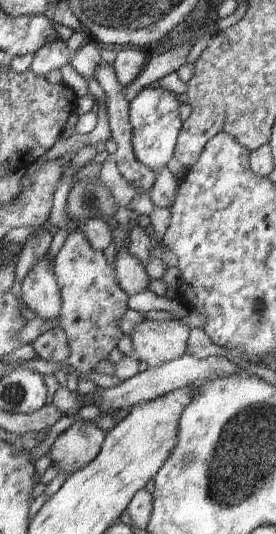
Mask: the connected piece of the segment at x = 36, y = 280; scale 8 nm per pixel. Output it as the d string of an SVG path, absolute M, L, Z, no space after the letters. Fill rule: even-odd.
M48 254L46 255L46 258L43 258L38 264L35 264L32 272L29 272L27 276L25 276L21 286L22 292L20 300L22 301L22 304L33 311L35 317L38 317L40 320L55 319L59 315L62 306L59 286L57 285L53 273L54 262L51 264L51 262L47 260L47 257Z

